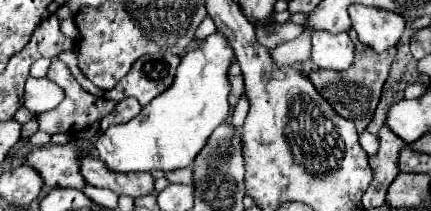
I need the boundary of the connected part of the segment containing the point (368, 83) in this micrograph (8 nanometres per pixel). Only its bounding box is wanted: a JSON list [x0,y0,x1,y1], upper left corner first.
[310,30,396,132]

